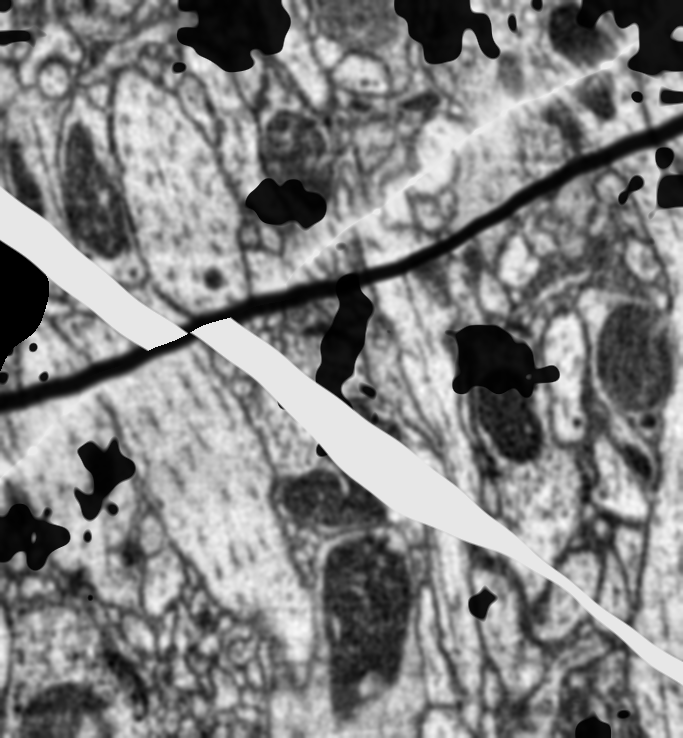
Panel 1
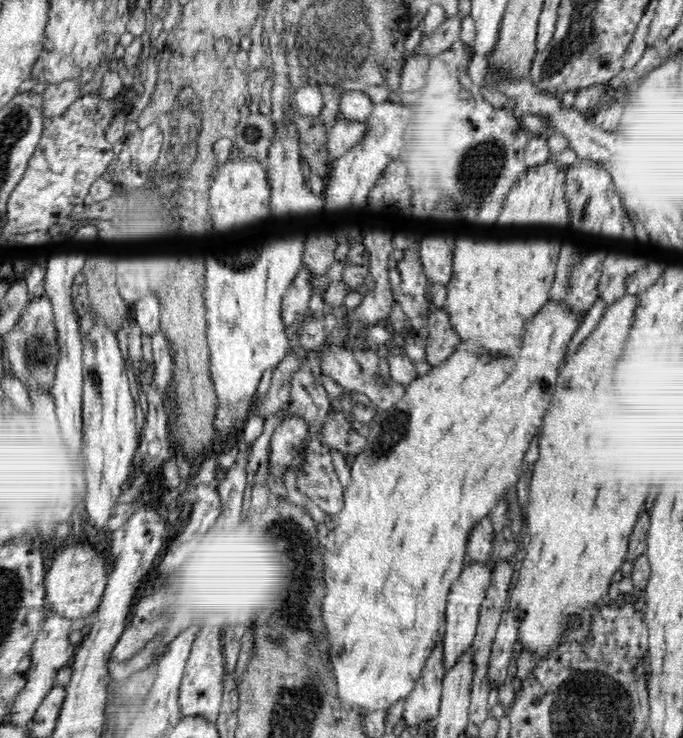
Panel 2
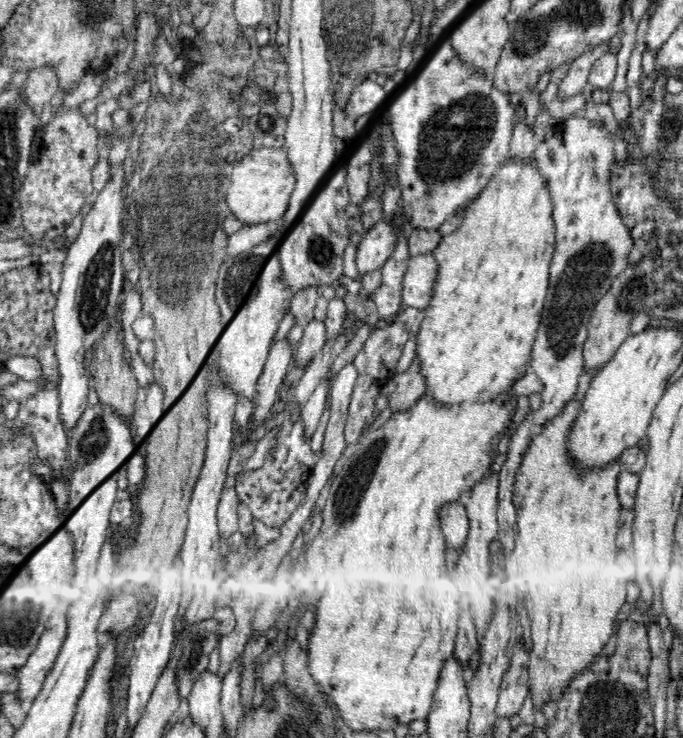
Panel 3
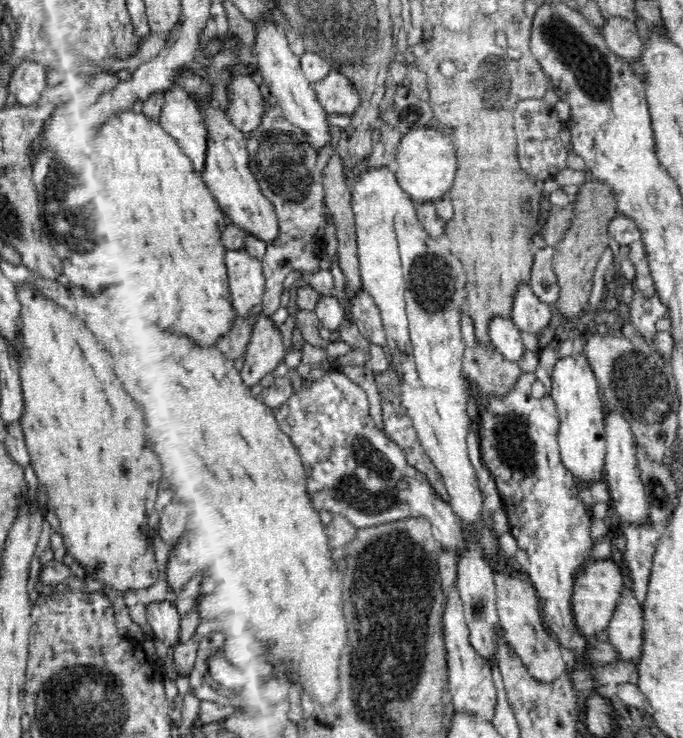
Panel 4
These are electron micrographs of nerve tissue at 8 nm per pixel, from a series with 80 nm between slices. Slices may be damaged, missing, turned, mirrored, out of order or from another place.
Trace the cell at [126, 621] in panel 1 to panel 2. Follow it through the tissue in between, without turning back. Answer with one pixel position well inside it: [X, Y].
[499, 663]

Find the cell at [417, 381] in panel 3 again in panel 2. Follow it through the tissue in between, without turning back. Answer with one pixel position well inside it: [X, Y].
[443, 341]

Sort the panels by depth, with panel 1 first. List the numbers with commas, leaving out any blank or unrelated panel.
1, 4, 2, 3

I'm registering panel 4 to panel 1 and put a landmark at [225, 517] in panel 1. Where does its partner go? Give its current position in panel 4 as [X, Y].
[252, 515]

